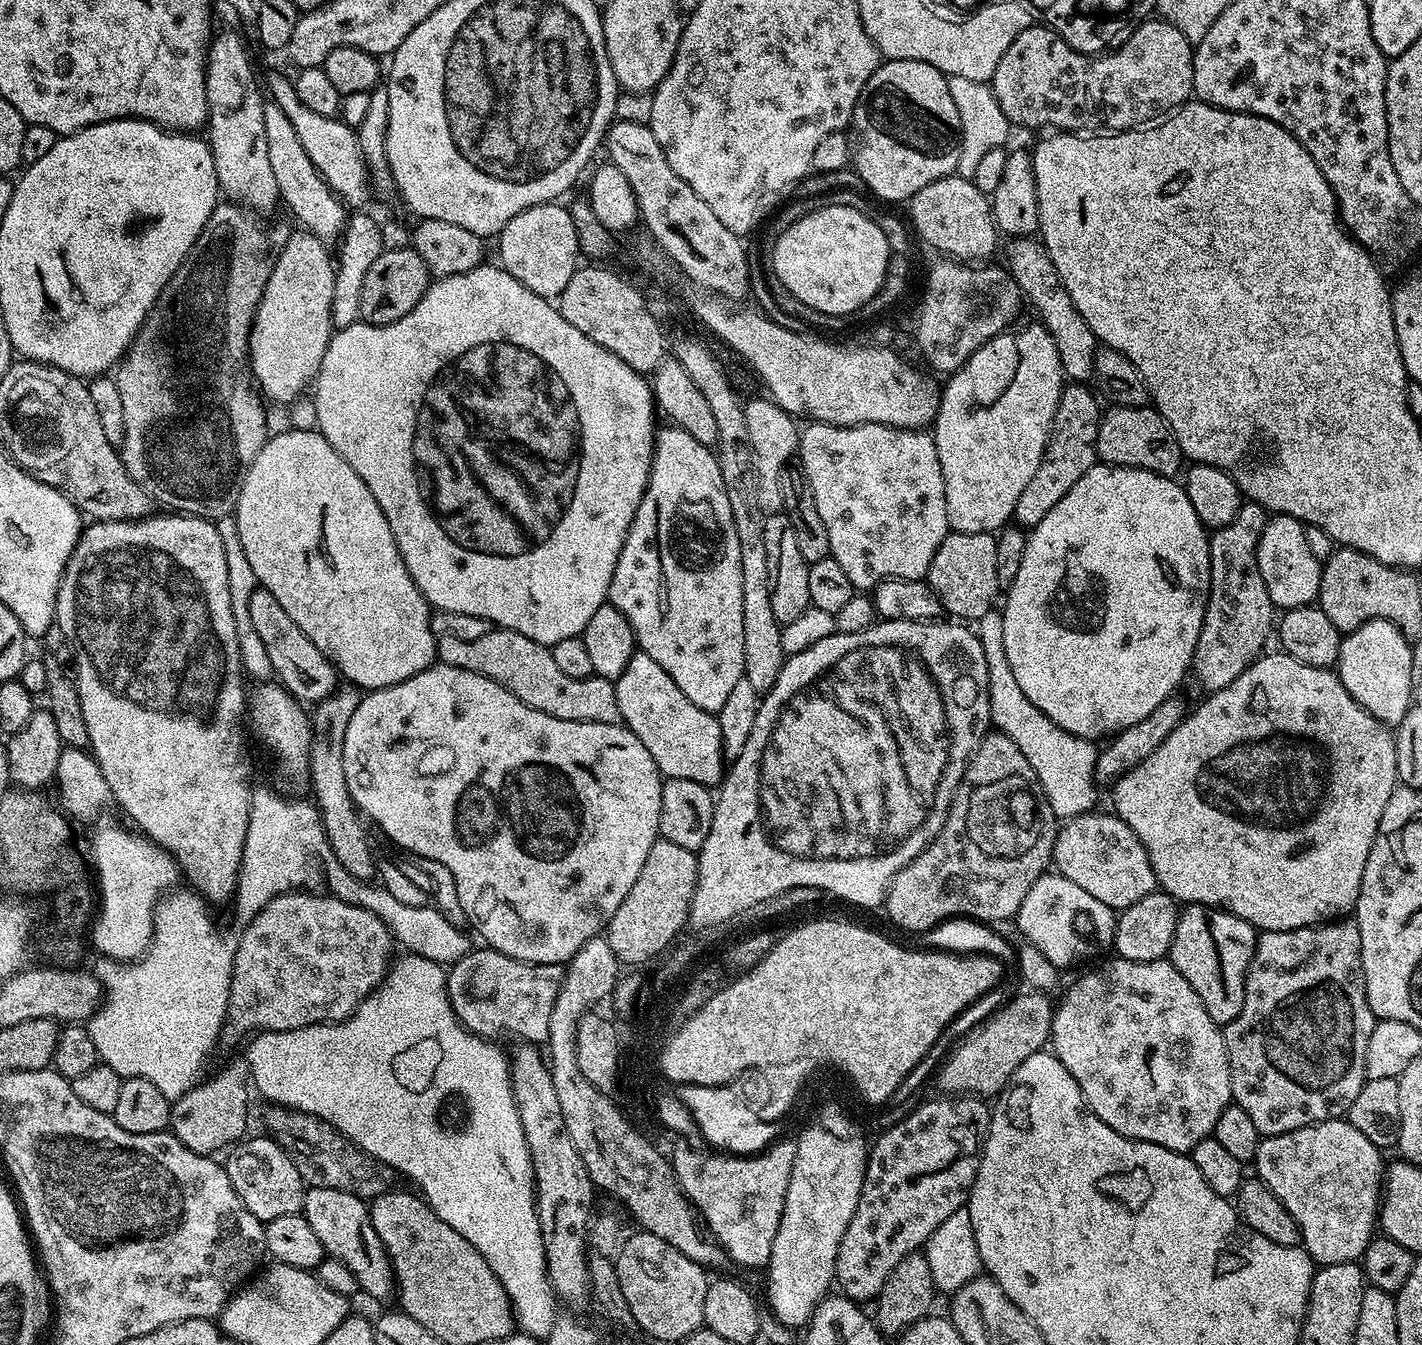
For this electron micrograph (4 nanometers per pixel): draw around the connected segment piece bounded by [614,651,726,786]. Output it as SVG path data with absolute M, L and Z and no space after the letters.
M637 651L614 683L622 723L635 734L638 742L642 742L642 746L646 746L646 750L650 750L650 758L654 758L661 777L690 778L709 786L723 781L726 757L716 716L702 710L702 706L694 706L654 658Z

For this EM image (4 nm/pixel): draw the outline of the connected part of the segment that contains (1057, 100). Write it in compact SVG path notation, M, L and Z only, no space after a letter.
M1163 18L1155 19L1141 20L1127 42L1103 54L1074 51L1053 28L1040 22L1022 30L1022 34L1010 42L1010 50L1002 54L1002 62L998 62L998 70L994 70L990 81L994 98L998 98L998 106L1002 106L1002 114L1006 114L1009 125L1077 134L1085 130L1092 134L1101 130L1126 132L1151 125L1180 105L1189 103L1194 82L1193 41L1188 40L1176 24Z

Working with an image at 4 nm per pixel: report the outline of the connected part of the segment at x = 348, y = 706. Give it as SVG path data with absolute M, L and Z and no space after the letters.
M340 682L329 696L315 701L313 708L316 709L310 712L313 737L308 755L308 784L312 788L310 796L320 812L320 824L328 835L334 858L338 858L338 862L342 862L347 873L354 878L372 882L378 876L378 860L372 857L368 832L364 829L365 821L352 801L350 786L346 786L346 770L342 766L342 738L346 734L346 726L350 726L354 710L358 710L361 695L361 689L355 684Z

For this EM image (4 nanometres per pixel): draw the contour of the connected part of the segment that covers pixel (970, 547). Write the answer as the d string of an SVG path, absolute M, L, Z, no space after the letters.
M951 531L943 540L931 562L926 580L939 597L943 609L954 615L951 617L976 622L982 614L993 611L996 596L1000 594L995 569L996 554L996 536L990 532L966 534Z

